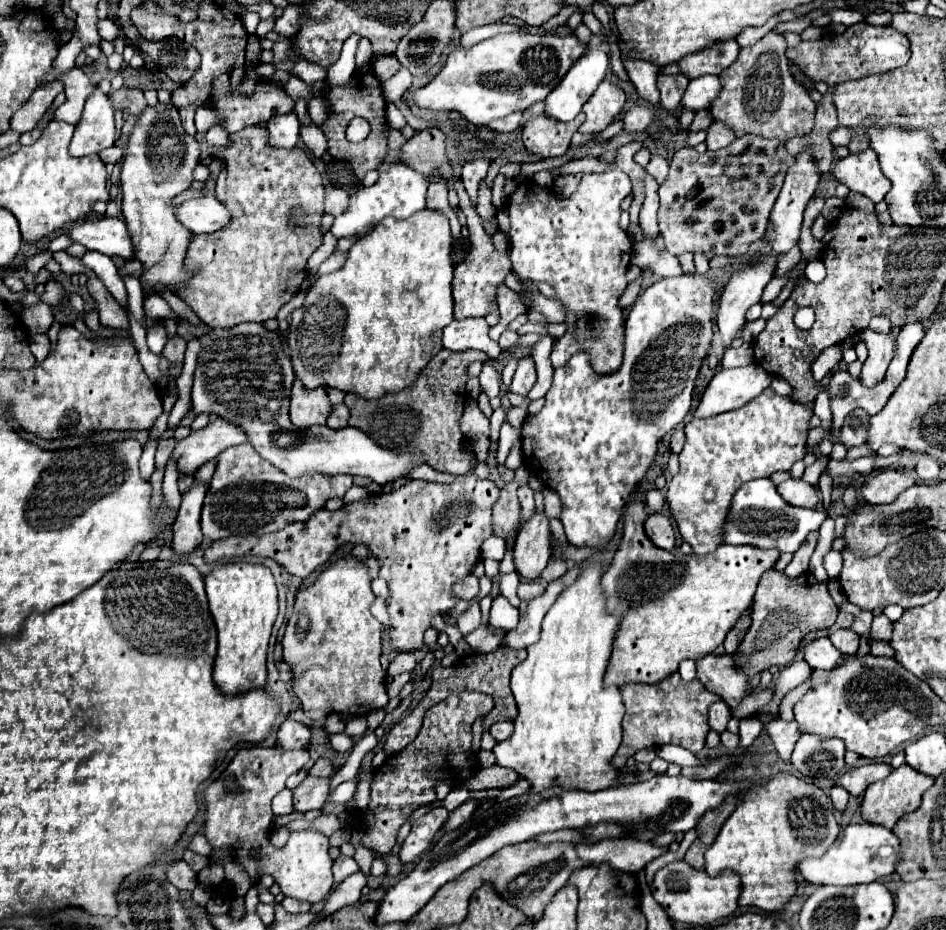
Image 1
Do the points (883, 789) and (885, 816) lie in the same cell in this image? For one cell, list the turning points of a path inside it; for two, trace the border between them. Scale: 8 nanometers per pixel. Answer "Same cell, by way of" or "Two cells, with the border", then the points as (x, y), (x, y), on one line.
Same cell, by way of (883, 802)

